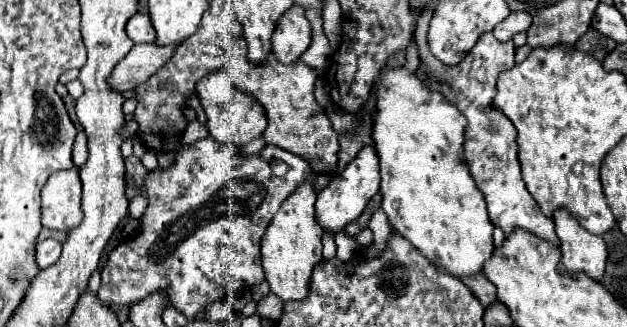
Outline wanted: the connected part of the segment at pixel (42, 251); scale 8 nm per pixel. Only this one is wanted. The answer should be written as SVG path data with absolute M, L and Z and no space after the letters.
M47 239L39 243L35 249L35 257L37 257L37 265L41 265L39 269L47 269L49 265L57 263L57 259L61 257L61 243L55 239Z

